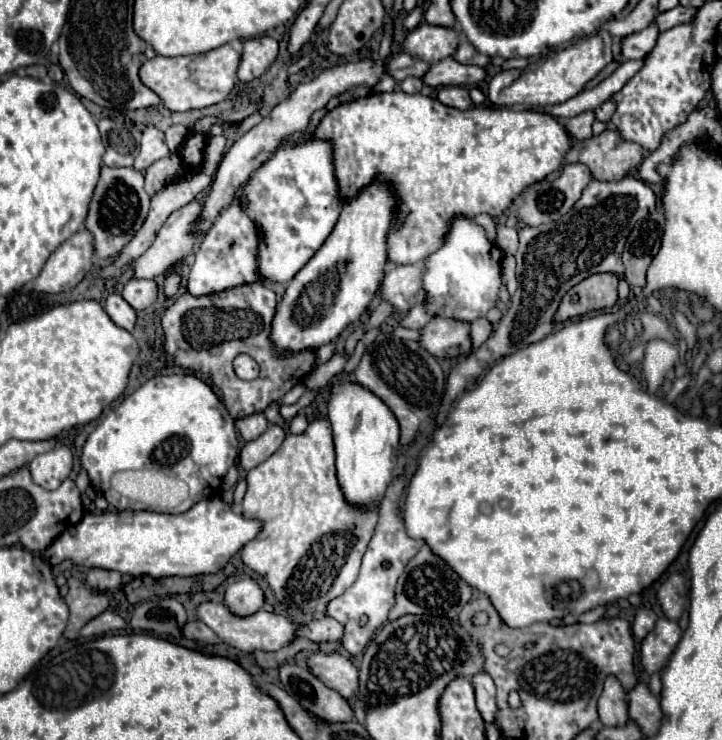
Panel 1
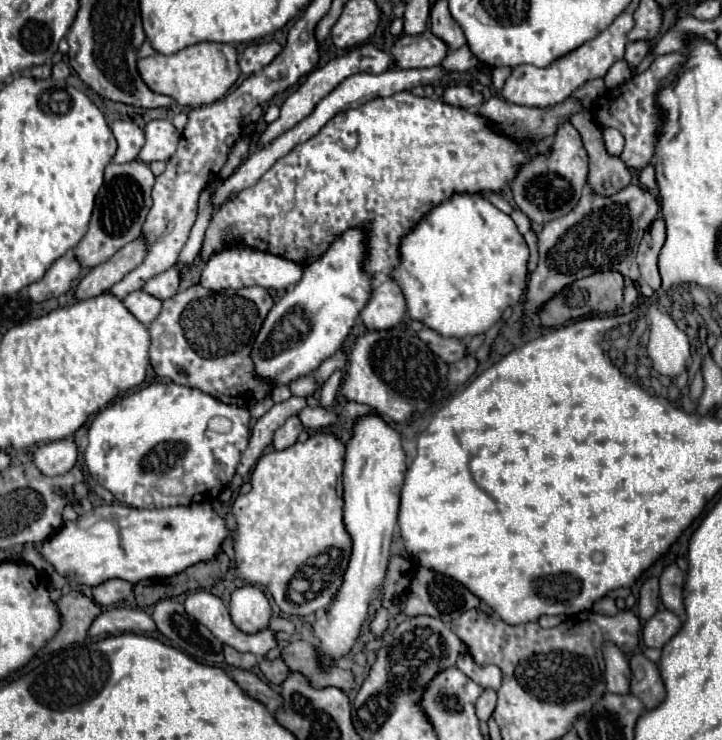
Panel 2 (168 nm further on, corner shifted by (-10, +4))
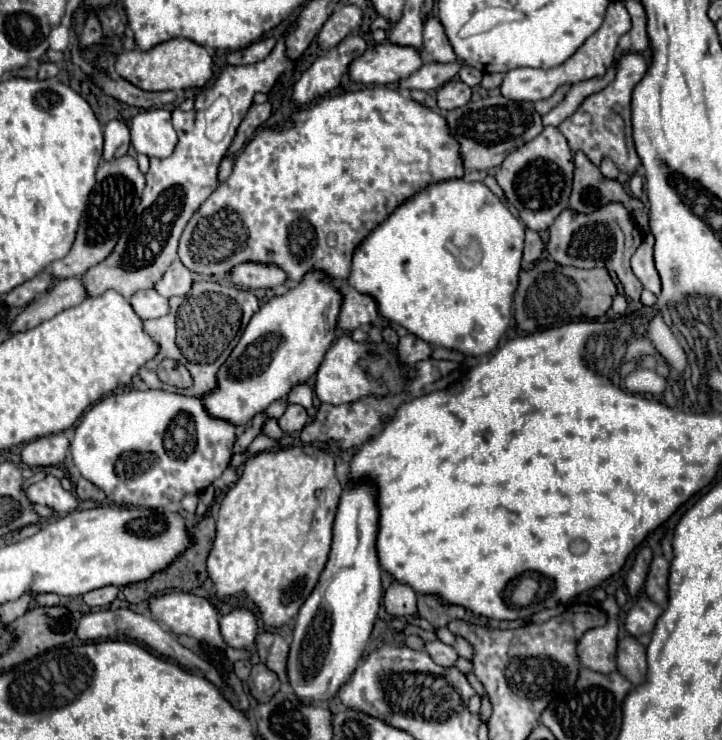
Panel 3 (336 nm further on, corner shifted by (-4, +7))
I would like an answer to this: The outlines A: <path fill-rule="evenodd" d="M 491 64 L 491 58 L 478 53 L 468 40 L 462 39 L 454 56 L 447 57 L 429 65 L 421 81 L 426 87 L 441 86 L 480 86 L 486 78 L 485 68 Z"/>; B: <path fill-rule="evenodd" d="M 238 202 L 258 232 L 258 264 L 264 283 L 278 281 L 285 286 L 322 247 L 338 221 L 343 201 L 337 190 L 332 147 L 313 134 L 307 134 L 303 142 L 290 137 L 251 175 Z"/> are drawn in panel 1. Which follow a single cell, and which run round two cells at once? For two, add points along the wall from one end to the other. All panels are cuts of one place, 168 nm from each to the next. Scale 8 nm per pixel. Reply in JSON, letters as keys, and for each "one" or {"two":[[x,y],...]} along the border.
{"A":{"two":[[454,56],[461,64],[476,64],[484,68]]},"B":"one"}

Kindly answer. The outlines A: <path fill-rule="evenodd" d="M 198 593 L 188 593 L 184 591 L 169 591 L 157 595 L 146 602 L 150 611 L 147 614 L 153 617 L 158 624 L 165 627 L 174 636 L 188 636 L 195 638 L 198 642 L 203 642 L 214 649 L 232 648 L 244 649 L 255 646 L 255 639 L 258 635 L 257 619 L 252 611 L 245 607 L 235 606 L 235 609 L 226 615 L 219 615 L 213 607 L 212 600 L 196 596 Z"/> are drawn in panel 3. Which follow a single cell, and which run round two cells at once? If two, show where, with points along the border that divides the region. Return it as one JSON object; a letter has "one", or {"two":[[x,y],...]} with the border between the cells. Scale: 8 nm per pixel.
{"A":{"two":[[220,616],[218,618],[219,631],[227,647]]}}

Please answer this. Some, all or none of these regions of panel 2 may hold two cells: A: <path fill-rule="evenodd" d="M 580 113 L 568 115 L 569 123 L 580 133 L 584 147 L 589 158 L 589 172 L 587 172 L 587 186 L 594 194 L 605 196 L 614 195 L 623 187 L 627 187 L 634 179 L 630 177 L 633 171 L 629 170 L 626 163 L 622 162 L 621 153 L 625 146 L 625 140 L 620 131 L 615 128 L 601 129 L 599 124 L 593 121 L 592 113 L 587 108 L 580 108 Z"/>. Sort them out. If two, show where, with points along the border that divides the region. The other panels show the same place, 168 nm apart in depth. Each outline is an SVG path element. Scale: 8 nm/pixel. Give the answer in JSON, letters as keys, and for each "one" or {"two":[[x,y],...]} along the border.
{"A":{"two":[[603,129],[602,136],[605,148],[611,154],[620,156]]}}

